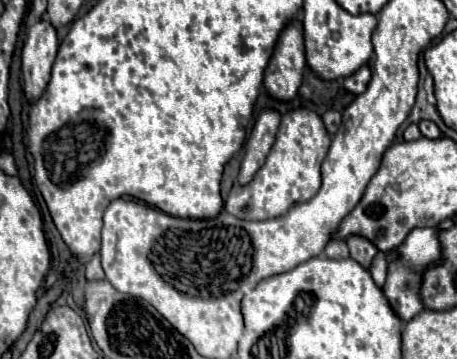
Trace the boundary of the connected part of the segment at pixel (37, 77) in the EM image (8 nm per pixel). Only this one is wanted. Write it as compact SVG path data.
M48 20L36 22L28 30L28 38L22 48L22 80L24 80L24 98L32 104L48 86L52 72L52 62L58 52L56 30Z

